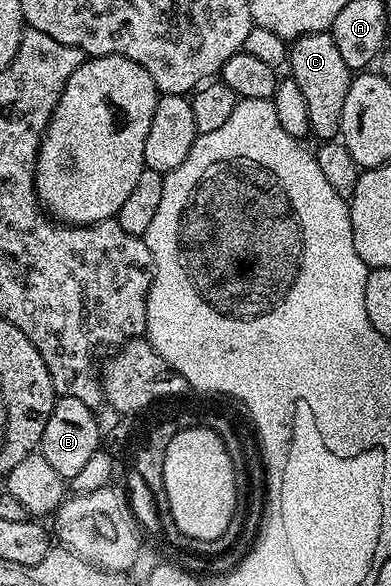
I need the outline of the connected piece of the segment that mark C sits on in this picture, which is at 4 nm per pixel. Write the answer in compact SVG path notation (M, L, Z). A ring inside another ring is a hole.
M321 31L320 33L312 33L311 35L302 35L300 38L293 40L288 47L288 71L289 78L296 81L296 85L300 85L300 93L304 93L304 101L308 104L308 121L310 122L311 132L316 136L319 135L319 140L334 141L339 138L338 130L340 129L340 113L344 113L344 97L348 94L348 85L352 78L352 72L348 65L344 65L344 60L340 58L340 52L336 50L336 41L330 36L329 31Z

